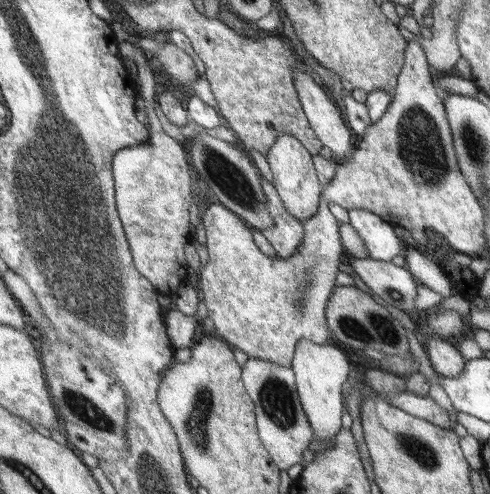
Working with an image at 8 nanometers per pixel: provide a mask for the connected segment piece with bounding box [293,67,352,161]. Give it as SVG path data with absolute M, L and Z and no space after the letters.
M304 69L294 70L296 91L304 108L304 113L313 127L313 132L323 145L328 146L337 161L345 161L352 150L352 132L344 124L340 110L328 98L328 94L318 86Z

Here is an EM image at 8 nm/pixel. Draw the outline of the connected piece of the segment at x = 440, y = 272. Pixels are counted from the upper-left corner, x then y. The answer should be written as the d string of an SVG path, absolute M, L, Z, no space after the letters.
M406 246L403 252L406 258L406 268L420 280L421 284L448 298L452 293L449 276L443 268L437 266L437 261L420 253L415 246Z

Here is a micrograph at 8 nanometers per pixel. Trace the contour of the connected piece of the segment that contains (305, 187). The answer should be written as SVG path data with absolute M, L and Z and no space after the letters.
M281 136L267 154L277 192L281 195L286 210L301 222L312 219L320 210L321 192L324 188L319 178L316 178L317 170L314 170L315 164L312 164L310 153L297 137Z

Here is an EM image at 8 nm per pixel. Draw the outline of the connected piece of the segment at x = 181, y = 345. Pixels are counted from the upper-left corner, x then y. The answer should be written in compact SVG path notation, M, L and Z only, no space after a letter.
M174 307L169 309L165 324L168 324L170 340L176 350L192 348L196 343L200 335L198 319L198 316L187 315Z

